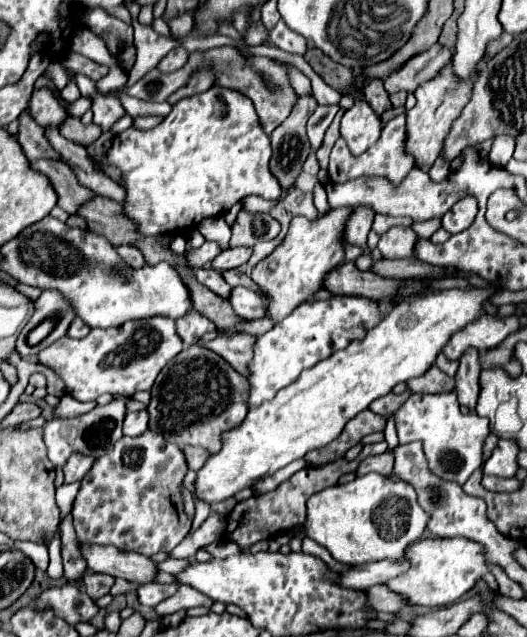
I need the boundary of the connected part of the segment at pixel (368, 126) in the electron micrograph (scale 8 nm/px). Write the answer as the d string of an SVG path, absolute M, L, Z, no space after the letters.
M368 101L356 103L352 109L348 109L340 123L340 135L346 139L354 155L360 155L372 143L376 143L380 131L382 131L380 115L372 109Z

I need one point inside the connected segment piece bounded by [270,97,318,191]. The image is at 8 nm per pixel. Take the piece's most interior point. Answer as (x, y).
(290, 146)

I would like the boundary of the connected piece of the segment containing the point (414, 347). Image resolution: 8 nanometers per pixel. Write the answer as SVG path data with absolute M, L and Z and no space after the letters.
M476 287L470 291L444 289L444 291L436 291L432 295L420 297L416 301L410 301L410 303L394 305L386 313L382 323L378 323L374 329L370 329L362 341L354 341L354 343L350 343L350 347L316 363L310 371L304 371L298 381L294 381L292 385L278 391L278 395L272 401L266 401L258 407L250 407L246 419L238 427L224 431L222 449L218 453L210 455L208 461L204 463L204 467L198 471L198 477L194 481L194 499L206 501L210 505L226 501L226 499L234 497L238 491L252 487L258 479L276 473L278 469L286 467L288 463L292 463L296 459L302 459L308 451L320 449L320 447L328 445L330 441L334 441L342 433L344 425L352 417L356 417L360 411L368 409L368 405L374 399L390 393L396 383L422 375L434 363L436 355L446 345L448 337L454 331L462 329L462 325L474 321L478 315L484 313L482 305L488 297L490 297L490 289L476 289Z

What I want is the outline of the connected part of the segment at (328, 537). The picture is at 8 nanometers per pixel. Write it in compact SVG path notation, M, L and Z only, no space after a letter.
M368 473L350 483L326 487L308 499L306 535L326 547L330 555L348 565L362 565L380 559L402 559L428 523L426 511L416 501L414 487L404 479Z

